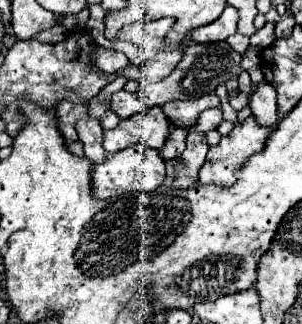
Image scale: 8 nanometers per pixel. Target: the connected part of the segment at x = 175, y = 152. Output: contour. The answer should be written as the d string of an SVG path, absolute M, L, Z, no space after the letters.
M173 129L171 131L171 135L169 135L169 139L167 139L167 143L165 143L165 147L161 149L161 157L163 159L175 159L175 157L179 157L181 153L183 153L183 149L185 149L185 139L187 139L187 135L189 135L189 129Z

